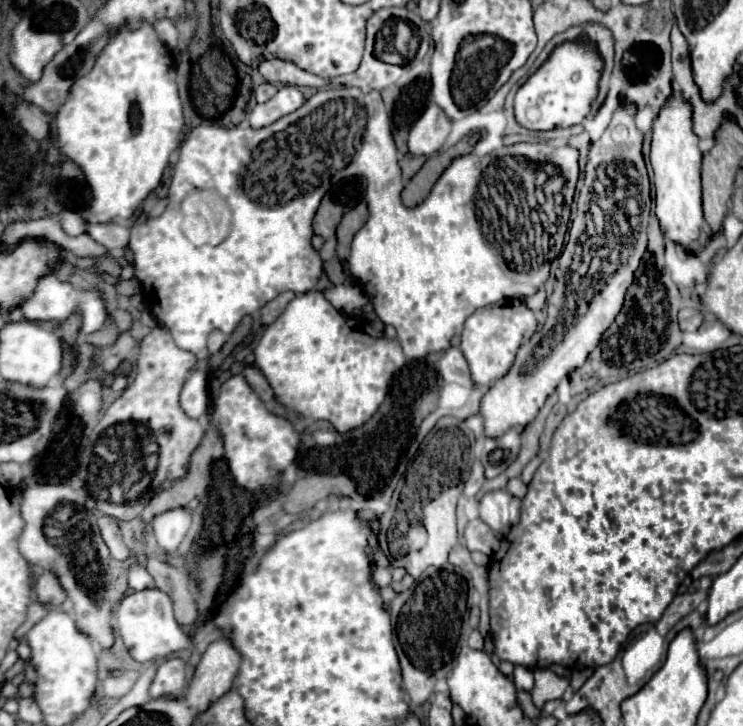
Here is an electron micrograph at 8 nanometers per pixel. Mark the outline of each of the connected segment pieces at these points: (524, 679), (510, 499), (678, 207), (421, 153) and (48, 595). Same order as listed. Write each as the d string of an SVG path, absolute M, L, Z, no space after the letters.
M516 667L514 669L514 683L518 689L526 689L530 691L534 687L534 675L528 667Z
M488 491L478 503L478 511L484 523L506 535L520 519L520 499L506 491Z
M672 93L654 121L650 163L654 169L656 189L656 215L660 219L666 237L680 243L686 251L700 251L712 237L710 229L704 229L702 199L700 199L700 163L702 151L698 147L698 135L692 129L692 105L680 93Z
M430 105L410 131L408 149L418 157L434 157L446 145L452 123L438 105Z
M42 573L36 581L34 591L40 603L48 603L52 607L58 607L66 599L66 593L64 589L60 589L60 583L56 581L54 573Z

